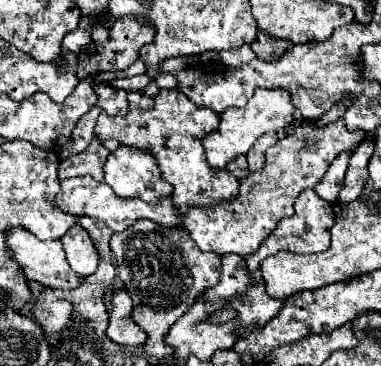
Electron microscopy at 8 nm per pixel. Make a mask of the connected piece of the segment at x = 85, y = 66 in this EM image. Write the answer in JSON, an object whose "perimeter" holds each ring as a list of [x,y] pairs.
{"perimeter":[[[116,19],[116,23],[110,29],[110,37],[104,45],[98,43],[90,43],[86,47],[82,47],[80,55],[78,55],[78,69],[76,69],[76,77],[78,79],[86,79],[92,73],[100,73],[100,71],[124,71],[128,69],[136,59],[138,59],[138,51],[142,45],[152,43],[154,41],[154,27],[150,27],[150,23],[146,23],[146,19]]]}

